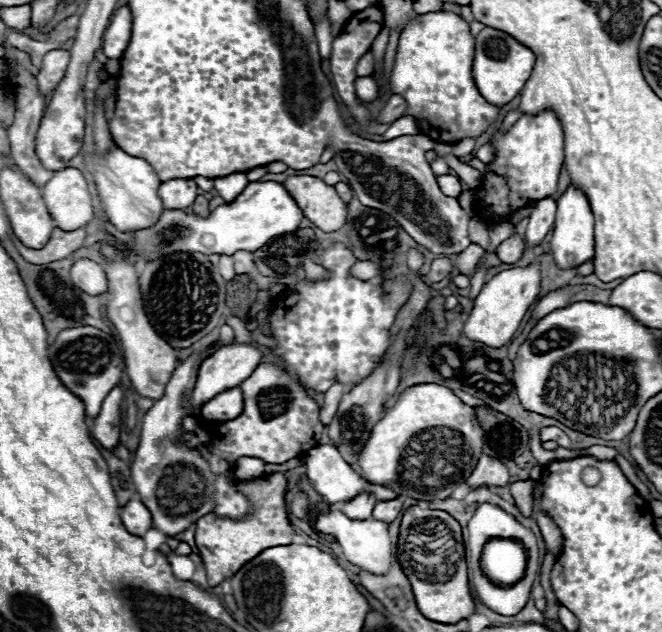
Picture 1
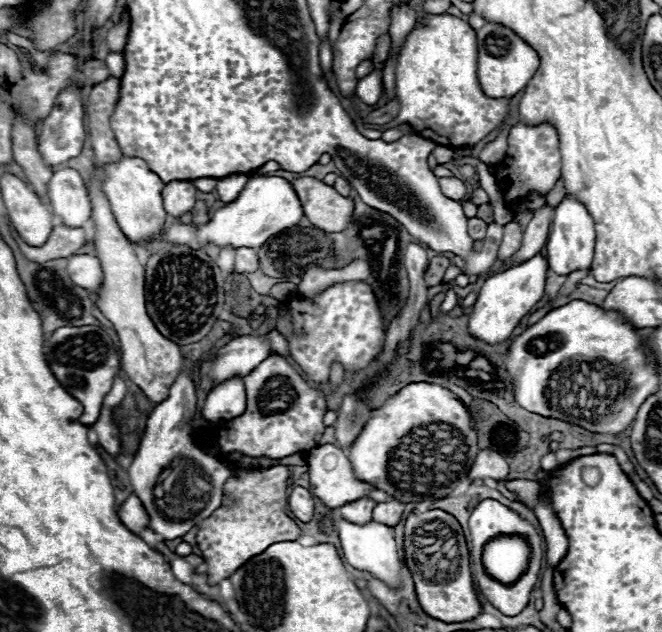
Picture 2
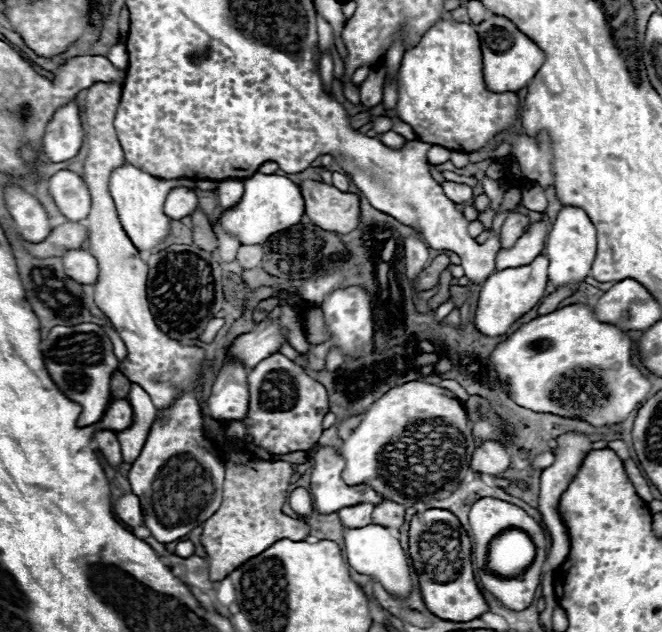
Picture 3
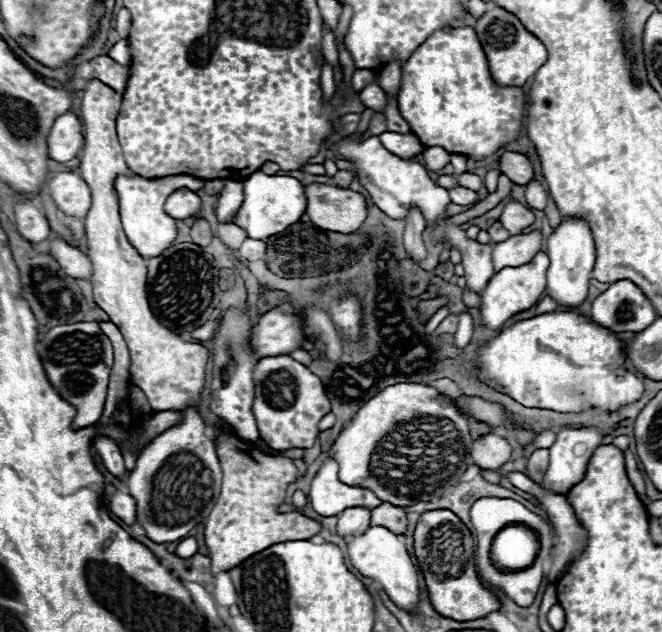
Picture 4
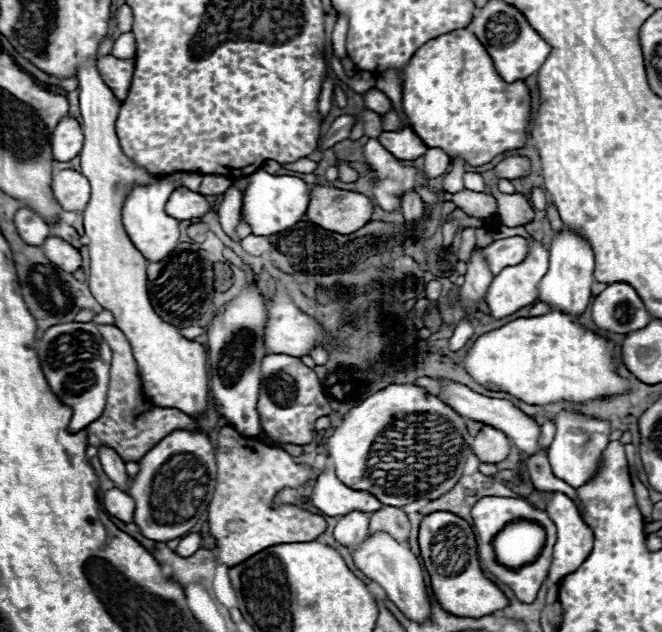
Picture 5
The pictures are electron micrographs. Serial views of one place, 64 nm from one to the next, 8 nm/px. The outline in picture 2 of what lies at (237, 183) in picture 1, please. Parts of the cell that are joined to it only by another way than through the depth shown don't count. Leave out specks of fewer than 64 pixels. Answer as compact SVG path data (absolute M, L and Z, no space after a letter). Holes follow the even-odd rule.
M232 174L232 176L220 178L220 180L216 182L216 190L218 190L220 200L222 200L224 204L236 200L238 194L244 190L246 182L248 182L248 176L244 176L244 174Z

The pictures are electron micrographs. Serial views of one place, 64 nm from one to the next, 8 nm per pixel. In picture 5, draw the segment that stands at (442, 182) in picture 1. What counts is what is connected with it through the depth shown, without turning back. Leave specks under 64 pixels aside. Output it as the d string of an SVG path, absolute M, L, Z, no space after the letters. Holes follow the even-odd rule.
M460 190L460 192L452 194L452 202L460 210L464 210L468 216L484 220L486 226L490 226L492 216L494 216L494 226L498 224L496 200L490 194L480 194L480 192L472 192L472 190Z

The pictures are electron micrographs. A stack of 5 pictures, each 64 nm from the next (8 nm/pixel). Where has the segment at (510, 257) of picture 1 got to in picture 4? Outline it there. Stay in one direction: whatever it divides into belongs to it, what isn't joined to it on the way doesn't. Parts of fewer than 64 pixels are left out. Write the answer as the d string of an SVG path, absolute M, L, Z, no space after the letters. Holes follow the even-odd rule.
M512 200L504 208L504 212L500 216L500 222L510 232L510 236L518 236L518 234L522 234L522 230L526 226L530 226L534 222L534 214L532 214L532 210L528 206Z

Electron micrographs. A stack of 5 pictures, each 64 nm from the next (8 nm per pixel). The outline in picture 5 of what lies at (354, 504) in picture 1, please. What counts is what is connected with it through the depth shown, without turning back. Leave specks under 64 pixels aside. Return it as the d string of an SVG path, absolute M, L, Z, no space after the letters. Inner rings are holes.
M352 510L344 514L334 528L334 538L348 548L356 548L356 544L360 544L360 540L364 540L366 536L368 520L370 520L370 514L360 510Z

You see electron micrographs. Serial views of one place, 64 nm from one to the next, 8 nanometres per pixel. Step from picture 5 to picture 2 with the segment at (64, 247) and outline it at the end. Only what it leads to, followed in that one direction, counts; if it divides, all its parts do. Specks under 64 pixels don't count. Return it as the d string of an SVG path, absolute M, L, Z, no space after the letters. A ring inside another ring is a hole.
M78 254L68 258L68 274L74 284L80 284L80 288L86 288L86 290L102 288L102 268L96 256Z

